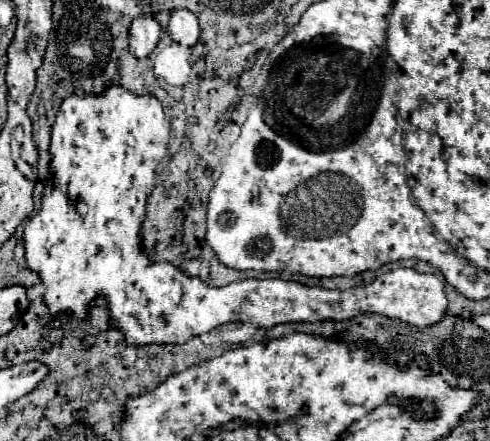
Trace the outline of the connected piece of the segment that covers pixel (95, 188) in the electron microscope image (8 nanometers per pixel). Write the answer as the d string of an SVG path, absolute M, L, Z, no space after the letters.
M119 84L107 86L101 94L69 96L63 100L51 132L51 170L43 188L41 210L25 224L23 246L27 266L39 274L45 294L43 302L55 318L47 328L59 328L63 322L89 318L91 302L99 296L107 300L109 326L119 328L129 346L147 344L185 344L203 332L229 322L251 322L259 328L273 328L287 322L321 322L347 320L359 312L377 312L399 318L417 328L435 326L447 314L447 294L443 282L433 274L421 274L413 268L397 268L377 276L371 284L349 290L327 290L305 286L293 280L241 280L221 288L207 286L197 276L187 276L173 264L153 264L143 246L141 226L145 220L145 202L155 186L155 168L167 154L171 122L161 102L151 96L139 96Z

